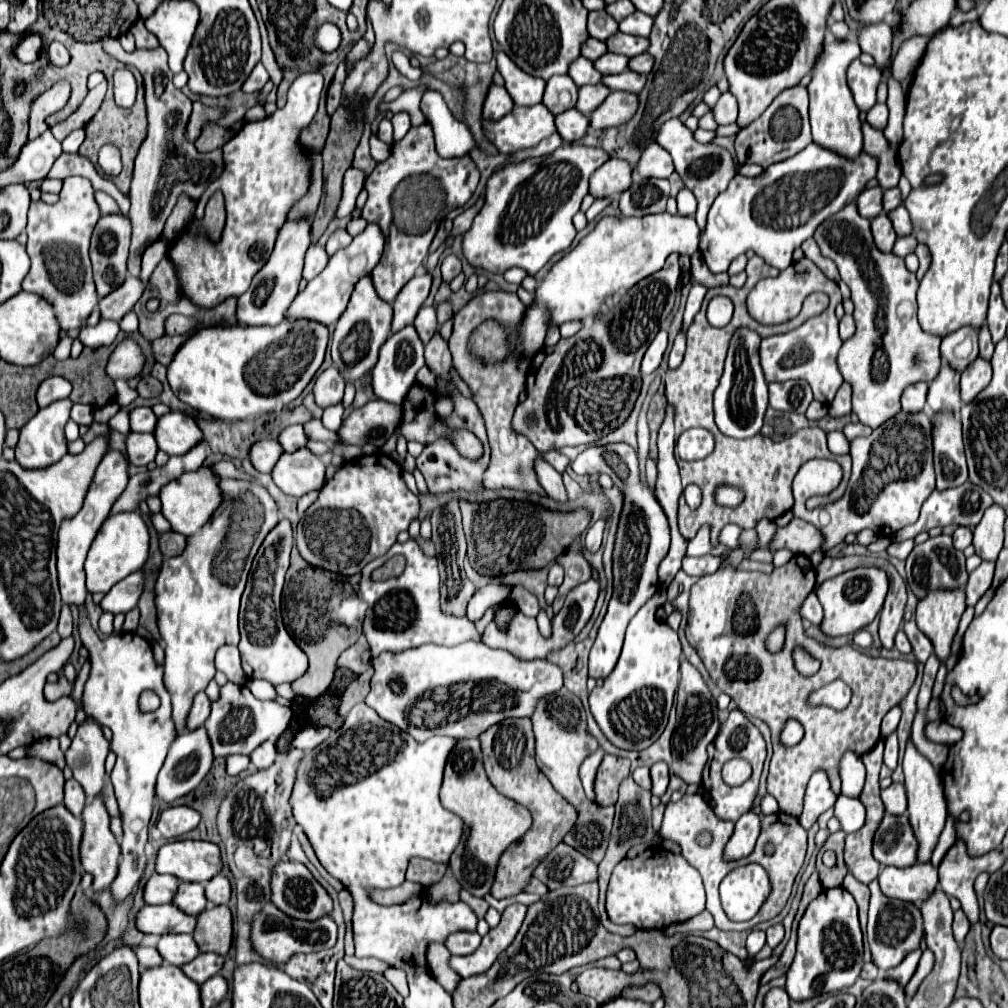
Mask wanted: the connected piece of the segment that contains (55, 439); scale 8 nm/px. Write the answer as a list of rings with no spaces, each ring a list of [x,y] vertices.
[[[56,401],[44,409],[40,409],[22,429],[20,429],[20,439],[16,445],[16,461],[22,467],[28,469],[40,469],[40,467],[50,467],[52,463],[58,463],[66,453],[68,453],[68,441],[64,437],[64,425],[70,419],[70,407],[72,401]]]

